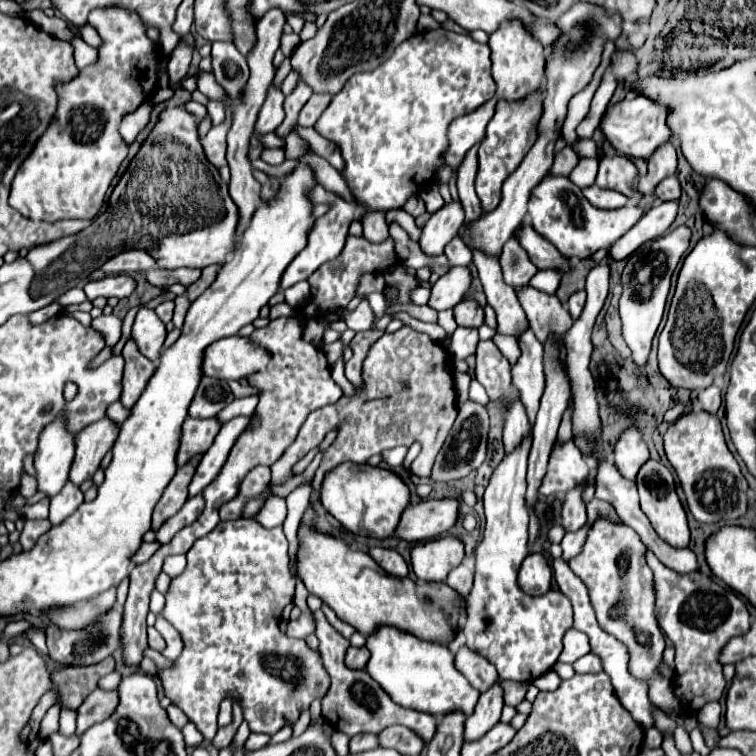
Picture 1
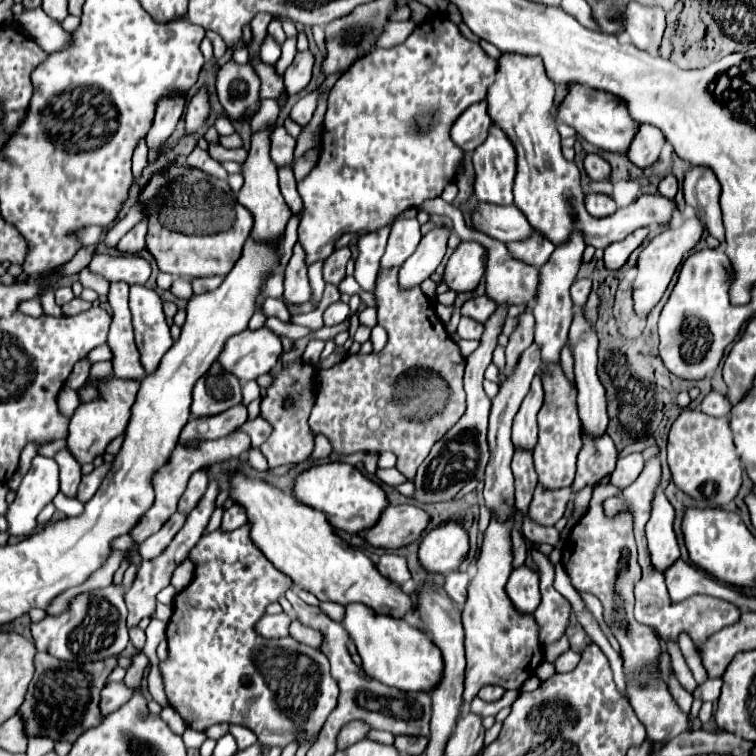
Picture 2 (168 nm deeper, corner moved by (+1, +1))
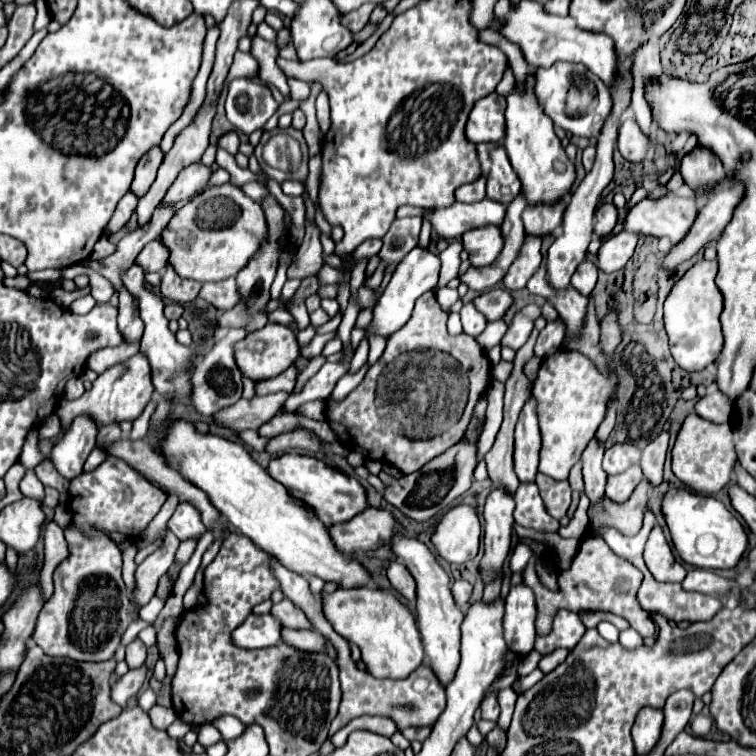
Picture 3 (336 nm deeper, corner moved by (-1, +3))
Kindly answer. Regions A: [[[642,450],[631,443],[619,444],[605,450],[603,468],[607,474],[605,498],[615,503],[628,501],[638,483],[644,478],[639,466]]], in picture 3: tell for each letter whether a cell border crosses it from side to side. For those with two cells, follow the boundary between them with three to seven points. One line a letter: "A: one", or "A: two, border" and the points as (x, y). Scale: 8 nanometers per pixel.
A: two, border (638, 464), (634, 463), (626, 470), (607, 476)

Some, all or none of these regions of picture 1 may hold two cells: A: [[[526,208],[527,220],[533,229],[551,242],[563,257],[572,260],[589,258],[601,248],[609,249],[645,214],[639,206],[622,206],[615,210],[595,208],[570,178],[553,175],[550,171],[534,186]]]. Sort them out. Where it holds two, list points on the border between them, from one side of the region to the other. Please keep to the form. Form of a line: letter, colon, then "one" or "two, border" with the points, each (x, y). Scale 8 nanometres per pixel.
A: one

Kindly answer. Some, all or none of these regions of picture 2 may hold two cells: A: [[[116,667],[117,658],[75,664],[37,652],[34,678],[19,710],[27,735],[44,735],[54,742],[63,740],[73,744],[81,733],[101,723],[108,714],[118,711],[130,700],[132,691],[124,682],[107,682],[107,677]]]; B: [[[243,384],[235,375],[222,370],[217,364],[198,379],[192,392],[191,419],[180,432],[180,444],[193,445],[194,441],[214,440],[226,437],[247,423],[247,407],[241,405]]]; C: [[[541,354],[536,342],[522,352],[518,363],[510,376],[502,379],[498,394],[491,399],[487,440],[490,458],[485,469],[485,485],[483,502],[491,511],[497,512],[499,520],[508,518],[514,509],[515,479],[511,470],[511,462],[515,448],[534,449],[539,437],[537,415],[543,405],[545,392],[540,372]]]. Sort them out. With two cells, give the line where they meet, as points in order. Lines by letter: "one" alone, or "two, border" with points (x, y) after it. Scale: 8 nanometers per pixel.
A: two, border (107, 682), (99, 693), (98, 710), (102, 717)
B: two, border (240, 404), (235, 404), (213, 415), (191, 416)
C: two, border (537, 372), (531, 379), (529, 391), (513, 416), (510, 438), (515, 447)

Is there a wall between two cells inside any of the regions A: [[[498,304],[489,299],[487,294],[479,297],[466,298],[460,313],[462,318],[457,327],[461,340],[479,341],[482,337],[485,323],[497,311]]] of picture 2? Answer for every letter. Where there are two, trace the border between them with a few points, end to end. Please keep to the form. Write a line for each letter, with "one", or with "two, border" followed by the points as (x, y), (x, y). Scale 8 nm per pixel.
A: two, border (462, 316), (469, 316), (484, 324)

